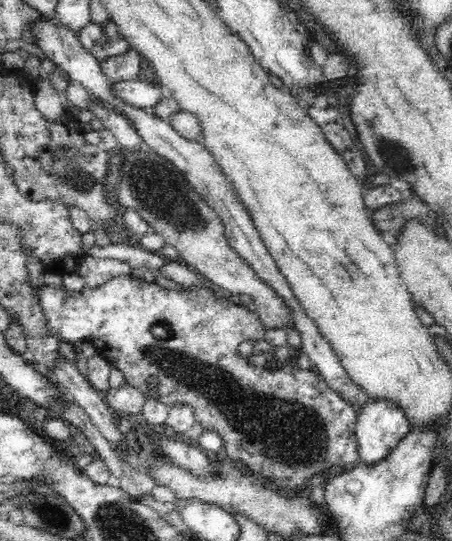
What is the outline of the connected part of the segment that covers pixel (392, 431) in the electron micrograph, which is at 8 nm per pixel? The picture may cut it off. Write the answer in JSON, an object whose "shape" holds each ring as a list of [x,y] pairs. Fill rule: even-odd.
{"shape":[[[369,396],[357,411],[355,434],[359,460],[366,463],[382,461],[398,442],[406,437],[410,429],[408,414],[396,400],[390,400],[385,396]]]}

